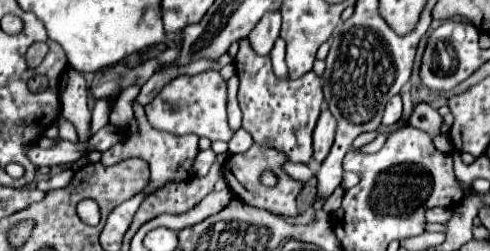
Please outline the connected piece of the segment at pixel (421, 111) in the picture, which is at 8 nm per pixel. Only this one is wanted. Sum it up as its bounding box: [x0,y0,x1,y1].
[410,104,442,136]

